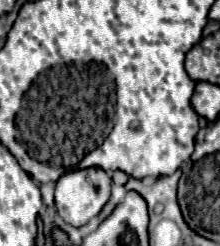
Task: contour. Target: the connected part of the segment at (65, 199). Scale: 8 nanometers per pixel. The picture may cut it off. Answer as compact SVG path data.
M91 167L91 171L71 171L55 184L54 200L59 217L73 225L87 225L111 195L111 179L105 171Z

